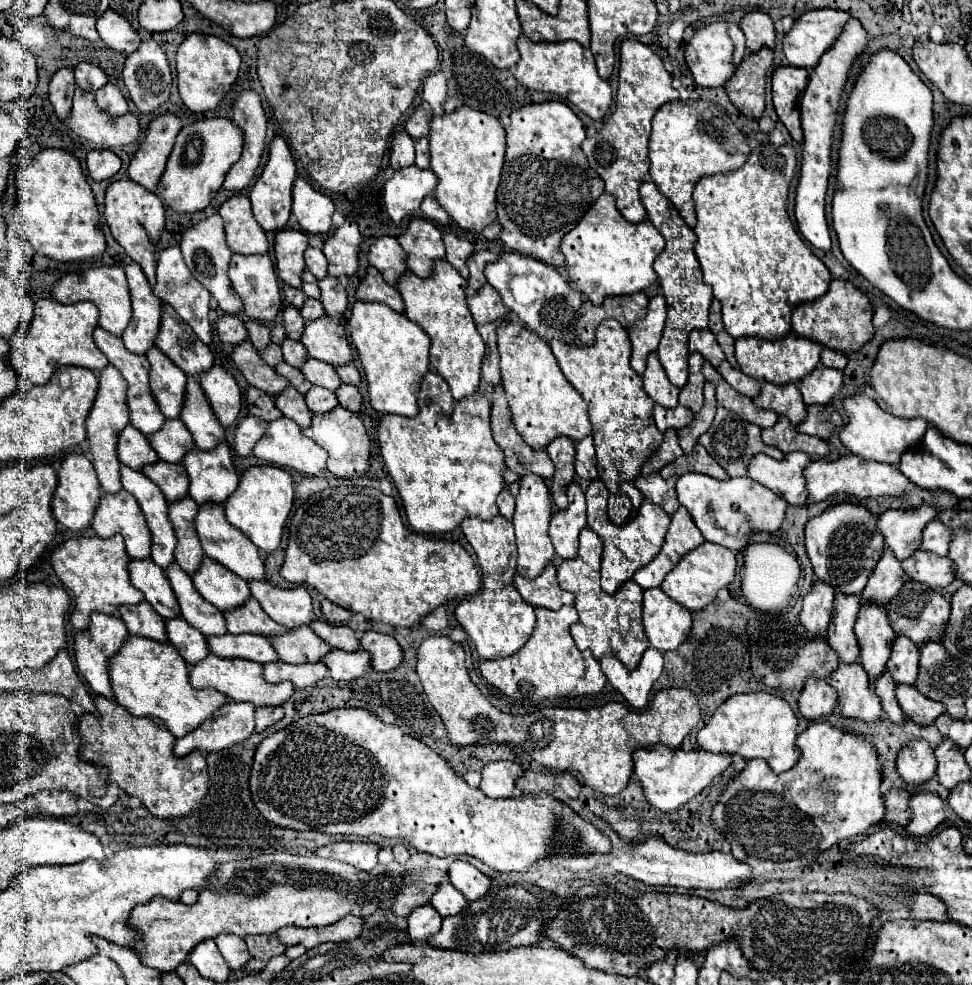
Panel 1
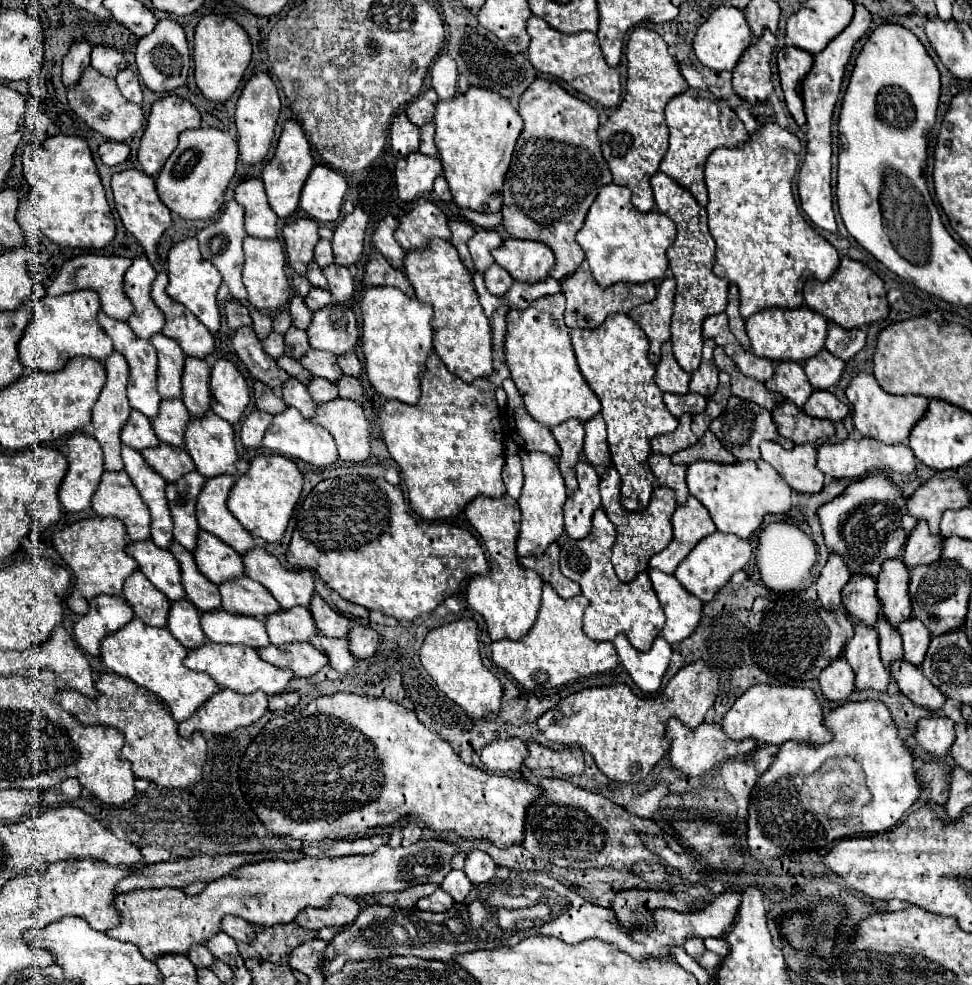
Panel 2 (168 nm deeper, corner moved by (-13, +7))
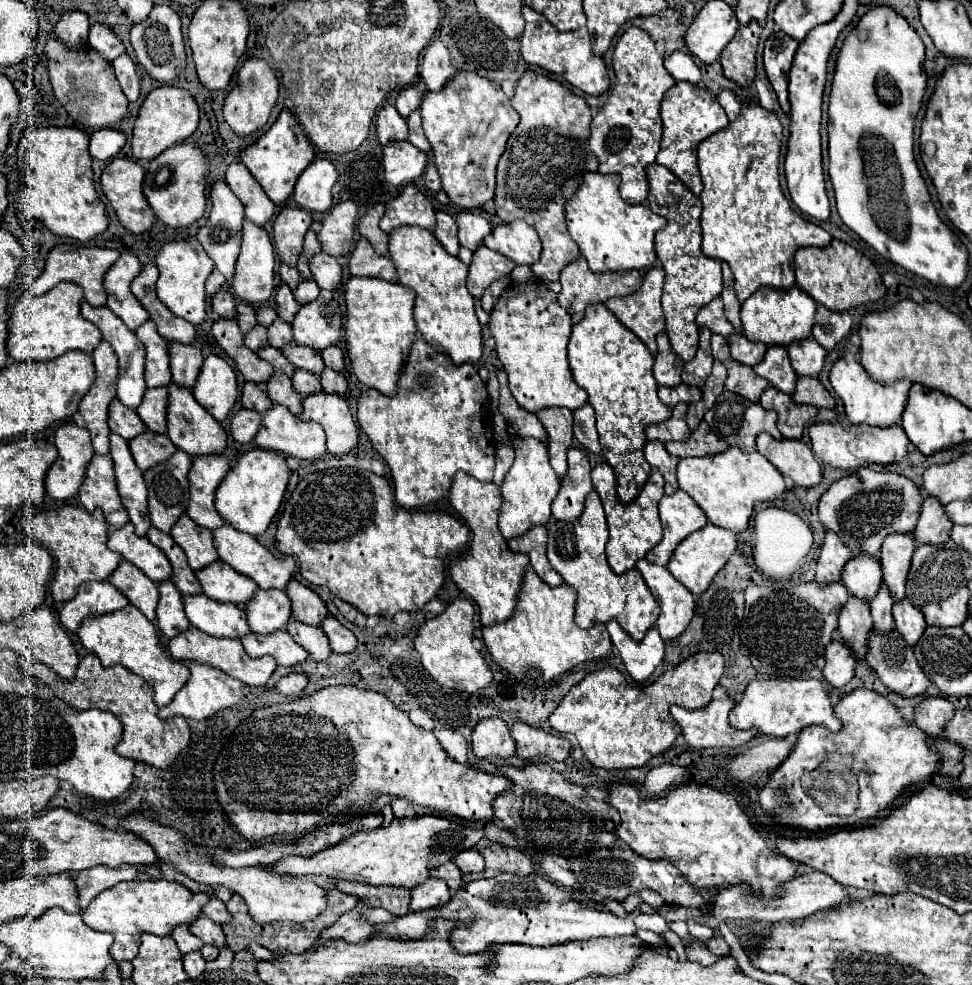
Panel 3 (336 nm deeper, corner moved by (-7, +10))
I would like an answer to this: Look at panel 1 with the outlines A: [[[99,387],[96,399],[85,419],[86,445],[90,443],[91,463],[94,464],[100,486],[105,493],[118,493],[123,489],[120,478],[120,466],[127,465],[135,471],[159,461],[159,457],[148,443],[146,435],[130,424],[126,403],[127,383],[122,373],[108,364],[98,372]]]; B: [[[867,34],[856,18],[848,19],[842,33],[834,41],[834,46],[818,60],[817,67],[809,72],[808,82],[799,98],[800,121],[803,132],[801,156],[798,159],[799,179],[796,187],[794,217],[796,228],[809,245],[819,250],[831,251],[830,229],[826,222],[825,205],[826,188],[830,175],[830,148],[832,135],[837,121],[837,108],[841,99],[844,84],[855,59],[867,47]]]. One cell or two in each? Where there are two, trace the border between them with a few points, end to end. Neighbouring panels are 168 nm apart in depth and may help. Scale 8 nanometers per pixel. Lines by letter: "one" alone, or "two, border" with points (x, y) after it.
A: two, border (129, 424), (119, 433), (115, 448), (117, 459), (121, 464)
B: one

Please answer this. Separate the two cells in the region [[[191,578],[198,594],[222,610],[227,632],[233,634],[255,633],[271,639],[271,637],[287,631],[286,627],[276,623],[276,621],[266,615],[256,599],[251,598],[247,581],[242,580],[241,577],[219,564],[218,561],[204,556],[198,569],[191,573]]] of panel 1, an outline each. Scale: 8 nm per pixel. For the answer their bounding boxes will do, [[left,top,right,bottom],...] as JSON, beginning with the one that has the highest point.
[[191,556,251,611],[222,598,287,639]]

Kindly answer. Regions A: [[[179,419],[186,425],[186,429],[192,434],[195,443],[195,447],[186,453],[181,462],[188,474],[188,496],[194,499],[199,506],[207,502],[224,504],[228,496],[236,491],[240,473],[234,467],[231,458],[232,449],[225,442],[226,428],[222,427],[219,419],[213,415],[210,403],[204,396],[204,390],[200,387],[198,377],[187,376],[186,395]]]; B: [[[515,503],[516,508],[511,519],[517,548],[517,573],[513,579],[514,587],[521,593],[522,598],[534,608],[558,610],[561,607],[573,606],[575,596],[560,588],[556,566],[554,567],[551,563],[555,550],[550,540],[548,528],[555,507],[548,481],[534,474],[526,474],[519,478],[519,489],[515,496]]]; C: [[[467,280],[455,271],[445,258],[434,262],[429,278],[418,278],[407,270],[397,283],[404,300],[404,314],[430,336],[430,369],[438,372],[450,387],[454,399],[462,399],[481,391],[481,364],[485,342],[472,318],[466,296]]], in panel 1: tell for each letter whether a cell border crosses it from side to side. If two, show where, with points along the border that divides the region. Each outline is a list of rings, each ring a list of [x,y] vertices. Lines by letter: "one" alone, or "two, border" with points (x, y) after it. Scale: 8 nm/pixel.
A: two, border (224, 441), (218, 442), (209, 450), (195, 447)
B: two, border (550, 563), (532, 578), (523, 577), (517, 571)
C: one

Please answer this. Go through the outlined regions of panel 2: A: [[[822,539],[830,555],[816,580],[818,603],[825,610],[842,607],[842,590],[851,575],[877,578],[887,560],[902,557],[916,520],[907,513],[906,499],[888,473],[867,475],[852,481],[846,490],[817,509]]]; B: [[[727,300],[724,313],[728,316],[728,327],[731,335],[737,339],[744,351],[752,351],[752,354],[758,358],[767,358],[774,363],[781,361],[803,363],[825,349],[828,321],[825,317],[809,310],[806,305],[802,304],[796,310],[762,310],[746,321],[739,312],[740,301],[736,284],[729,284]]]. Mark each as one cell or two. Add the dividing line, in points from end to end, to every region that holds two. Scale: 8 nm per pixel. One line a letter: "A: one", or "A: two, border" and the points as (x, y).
A: two, border (830, 553), (837, 554), (852, 574)
B: two, border (746, 321), (745, 332), (752, 350)

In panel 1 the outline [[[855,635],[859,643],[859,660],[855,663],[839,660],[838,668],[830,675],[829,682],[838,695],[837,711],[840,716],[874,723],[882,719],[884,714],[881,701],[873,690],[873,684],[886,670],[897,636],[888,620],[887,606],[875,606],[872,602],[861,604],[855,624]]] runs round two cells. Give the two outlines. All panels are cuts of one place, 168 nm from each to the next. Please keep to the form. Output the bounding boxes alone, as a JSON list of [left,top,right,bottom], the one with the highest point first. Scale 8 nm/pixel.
[[855,602,897,688],[829,660,884,723]]

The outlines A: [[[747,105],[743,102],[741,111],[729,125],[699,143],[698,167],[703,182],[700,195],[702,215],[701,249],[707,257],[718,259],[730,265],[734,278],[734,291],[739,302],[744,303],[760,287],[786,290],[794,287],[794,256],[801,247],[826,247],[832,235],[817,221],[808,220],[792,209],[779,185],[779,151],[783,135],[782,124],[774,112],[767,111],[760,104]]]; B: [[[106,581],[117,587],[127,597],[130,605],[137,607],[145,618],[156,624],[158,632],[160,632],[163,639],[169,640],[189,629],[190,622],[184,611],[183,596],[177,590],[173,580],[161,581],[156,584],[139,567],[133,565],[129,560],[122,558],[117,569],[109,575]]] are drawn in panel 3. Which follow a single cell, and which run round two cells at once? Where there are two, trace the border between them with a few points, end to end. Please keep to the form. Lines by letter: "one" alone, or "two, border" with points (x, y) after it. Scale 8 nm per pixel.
A: one
B: two, border (157, 584), (156, 587), (159, 595), (155, 609), (155, 622)

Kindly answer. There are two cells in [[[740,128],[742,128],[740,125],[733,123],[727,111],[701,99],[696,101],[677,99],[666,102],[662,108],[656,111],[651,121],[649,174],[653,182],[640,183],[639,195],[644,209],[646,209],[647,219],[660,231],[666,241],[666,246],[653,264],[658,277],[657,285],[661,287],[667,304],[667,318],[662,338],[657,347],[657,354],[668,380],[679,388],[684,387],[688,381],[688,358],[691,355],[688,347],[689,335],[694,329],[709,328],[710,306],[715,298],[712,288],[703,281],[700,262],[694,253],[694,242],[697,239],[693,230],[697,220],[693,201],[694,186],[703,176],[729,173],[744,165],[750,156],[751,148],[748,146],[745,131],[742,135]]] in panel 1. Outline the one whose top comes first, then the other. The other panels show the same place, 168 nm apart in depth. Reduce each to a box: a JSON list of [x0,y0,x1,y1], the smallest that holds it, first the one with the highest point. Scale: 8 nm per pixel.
[[649,99,751,227],[639,183,715,388]]

